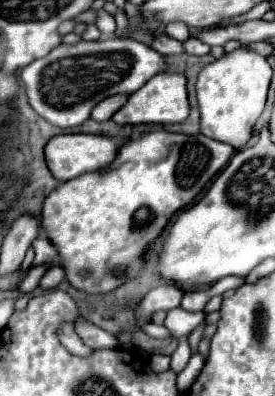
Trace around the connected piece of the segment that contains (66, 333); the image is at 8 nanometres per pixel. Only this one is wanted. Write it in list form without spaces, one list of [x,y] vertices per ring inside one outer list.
[[[63,326],[61,330],[59,330],[59,338],[61,338],[61,342],[67,346],[67,350],[71,350],[73,354],[77,354],[77,356],[87,356],[87,354],[91,354],[91,350],[81,342],[81,338],[77,336],[77,332],[75,332],[75,328],[73,326]]]

